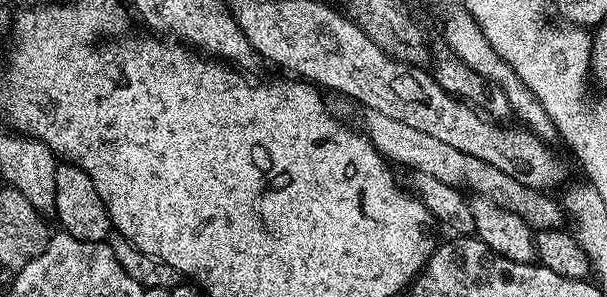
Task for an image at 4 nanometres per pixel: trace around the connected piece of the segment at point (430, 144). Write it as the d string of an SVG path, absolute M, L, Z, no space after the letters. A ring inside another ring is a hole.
M365 110L363 134L376 146L377 151L385 160L393 159L396 163L405 163L416 171L430 174L434 171L434 177L440 181L446 181L452 186L459 186L464 182L466 186L473 187L473 192L486 195L498 205L518 213L536 229L556 229L561 226L562 207L556 203L543 190L535 189L527 184L521 183L515 176L500 172L488 163L468 156L454 145L446 145L444 141L438 141L436 137L430 137L430 133L418 133L418 129L410 129L410 125L402 125L394 121L394 117L386 117L386 113Z

